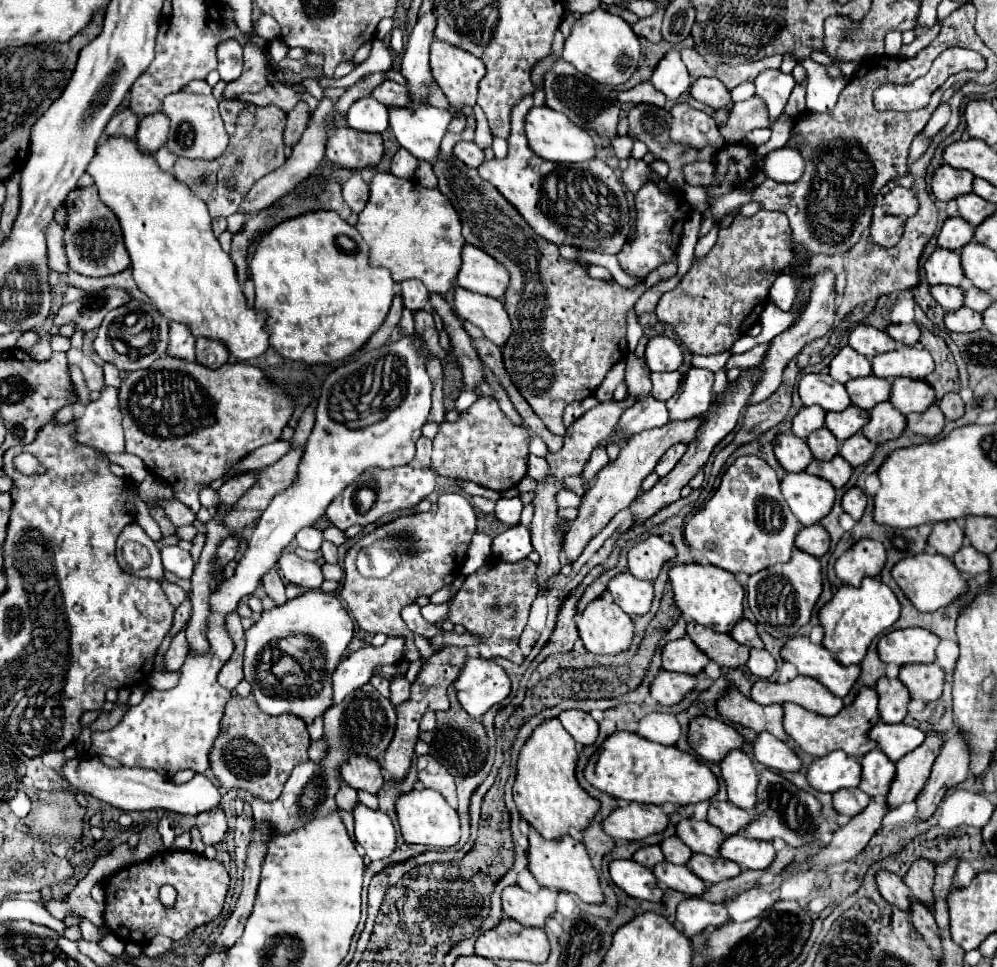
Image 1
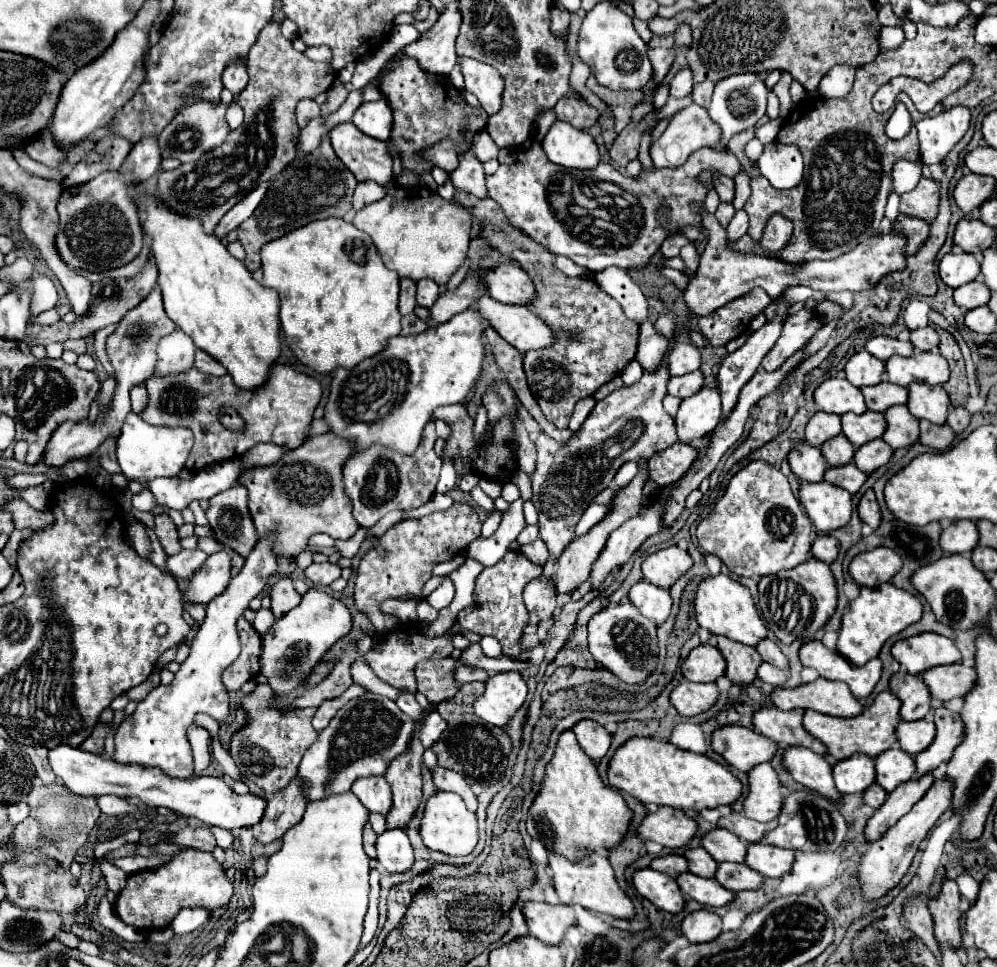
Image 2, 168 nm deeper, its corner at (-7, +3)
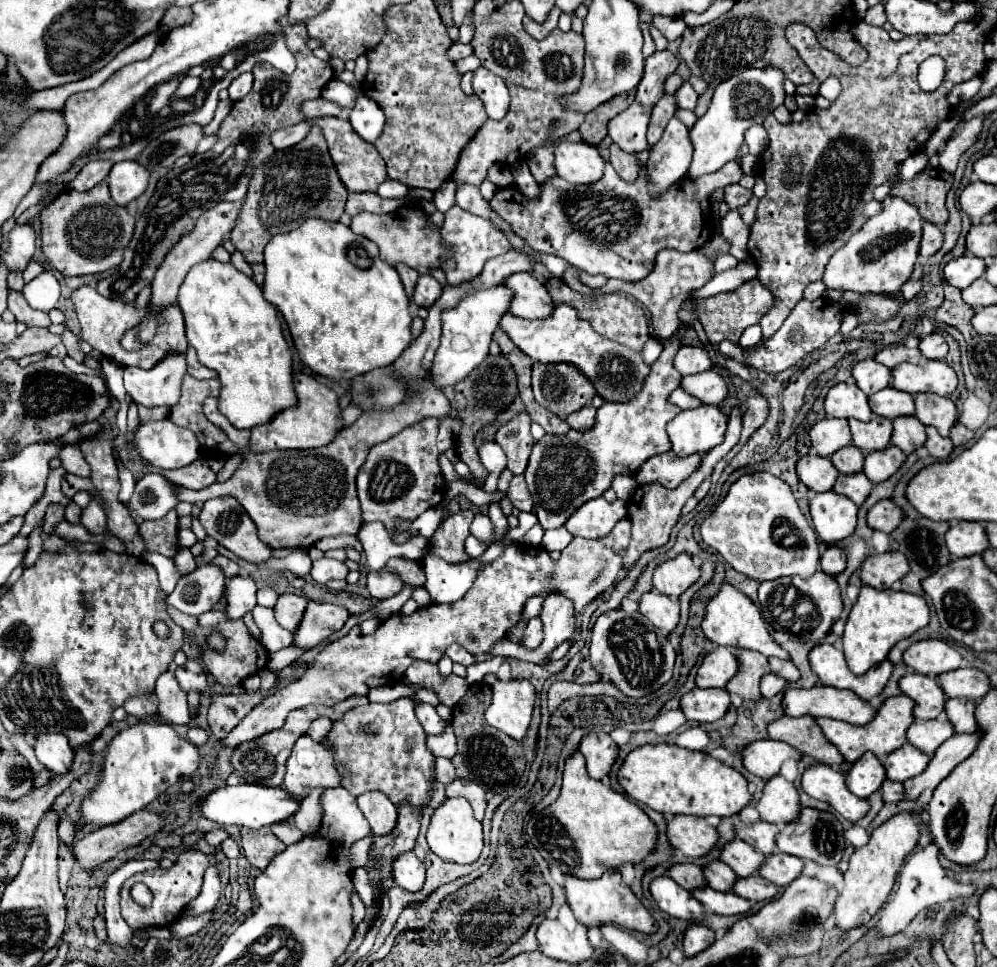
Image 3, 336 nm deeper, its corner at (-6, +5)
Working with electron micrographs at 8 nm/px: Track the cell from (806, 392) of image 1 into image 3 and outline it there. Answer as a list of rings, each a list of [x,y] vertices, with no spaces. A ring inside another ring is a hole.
[[[855,383],[833,385],[825,397],[825,413],[829,417],[853,417],[859,421],[869,421],[873,415],[867,405],[867,397]]]

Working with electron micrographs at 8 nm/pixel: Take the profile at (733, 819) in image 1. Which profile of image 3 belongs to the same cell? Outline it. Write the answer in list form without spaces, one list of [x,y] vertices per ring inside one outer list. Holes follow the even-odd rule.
[[[755,821],[755,823],[739,823],[735,827],[735,833],[741,841],[749,843],[751,847],[755,847],[757,851],[761,851],[763,855],[771,855],[775,851],[775,835],[779,835],[781,827],[773,825],[773,823],[765,823],[765,821]]]

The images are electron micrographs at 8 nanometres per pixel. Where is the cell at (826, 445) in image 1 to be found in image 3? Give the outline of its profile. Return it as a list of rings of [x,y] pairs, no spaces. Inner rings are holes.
[[[847,445],[841,451],[835,451],[829,459],[833,461],[839,473],[859,473],[863,469],[863,453],[855,445]]]

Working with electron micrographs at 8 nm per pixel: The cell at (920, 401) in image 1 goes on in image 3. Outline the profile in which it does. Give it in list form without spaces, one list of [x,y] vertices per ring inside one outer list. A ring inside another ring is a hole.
[[[915,393],[915,417],[923,425],[933,425],[943,437],[949,435],[951,425],[957,421],[955,403],[937,393]]]

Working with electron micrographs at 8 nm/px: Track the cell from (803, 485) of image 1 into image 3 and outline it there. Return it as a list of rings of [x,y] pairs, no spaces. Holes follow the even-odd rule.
[[[813,493],[809,499],[813,527],[819,539],[833,545],[855,531],[857,525],[857,505],[851,499],[835,493]]]

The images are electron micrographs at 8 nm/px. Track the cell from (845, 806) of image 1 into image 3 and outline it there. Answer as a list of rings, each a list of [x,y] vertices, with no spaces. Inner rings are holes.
[[[885,781],[879,789],[881,797],[883,797],[883,803],[897,803],[903,799],[903,785],[901,783],[895,783],[895,781]]]

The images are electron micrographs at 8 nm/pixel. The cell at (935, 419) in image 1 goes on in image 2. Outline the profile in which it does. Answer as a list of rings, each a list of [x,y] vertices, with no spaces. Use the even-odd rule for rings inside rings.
[[[920,421],[920,443],[934,449],[946,451],[954,441],[954,431],[948,425],[932,425],[928,421]]]

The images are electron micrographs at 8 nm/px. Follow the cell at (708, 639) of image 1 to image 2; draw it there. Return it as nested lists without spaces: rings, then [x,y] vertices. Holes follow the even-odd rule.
[[[712,635],[710,645],[722,651],[726,659],[726,677],[736,685],[750,685],[756,679],[756,671],[762,663],[762,657],[756,653],[754,647],[740,645],[736,641],[728,641],[728,637]]]

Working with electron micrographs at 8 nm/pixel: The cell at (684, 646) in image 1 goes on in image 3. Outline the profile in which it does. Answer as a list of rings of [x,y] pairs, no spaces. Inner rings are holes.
[[[715,647],[707,653],[699,665],[695,683],[701,689],[725,687],[727,681],[737,673],[737,659],[729,647]]]

